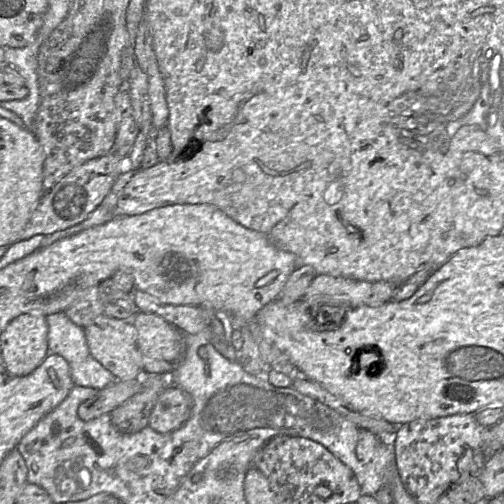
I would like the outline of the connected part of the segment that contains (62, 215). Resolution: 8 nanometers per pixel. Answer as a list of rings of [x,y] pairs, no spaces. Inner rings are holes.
[[[112,151],[107,155],[88,160],[72,169],[49,191],[43,193],[18,240],[26,240],[35,235],[49,235],[85,220],[109,194],[120,174],[120,157]]]

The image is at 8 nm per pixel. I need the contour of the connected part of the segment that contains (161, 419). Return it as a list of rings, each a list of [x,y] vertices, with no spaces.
[[[170,384],[159,396],[148,426],[166,434],[179,429],[190,417],[193,407],[191,395],[182,388]]]

